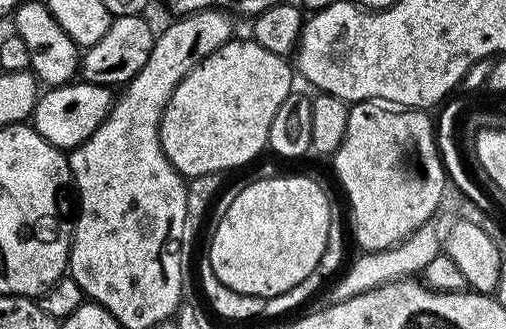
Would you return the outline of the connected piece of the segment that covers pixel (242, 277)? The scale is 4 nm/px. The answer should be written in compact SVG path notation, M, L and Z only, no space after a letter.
M270 176L267 180L254 180L235 194L234 201L219 218L210 236L208 262L212 270L216 270L216 278L240 294L279 296L304 282L304 278L316 270L330 243L331 215L330 200L325 190L306 176Z

